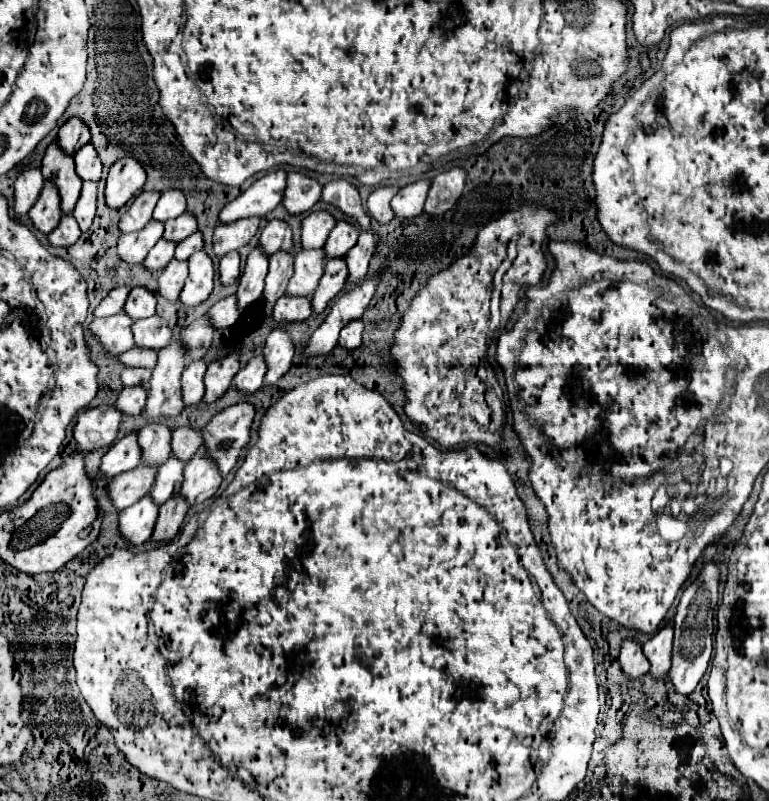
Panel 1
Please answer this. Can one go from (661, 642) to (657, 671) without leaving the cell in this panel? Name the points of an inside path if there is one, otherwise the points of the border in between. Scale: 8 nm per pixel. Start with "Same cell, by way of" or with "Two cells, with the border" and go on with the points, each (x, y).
Same cell, by way of (663, 656)

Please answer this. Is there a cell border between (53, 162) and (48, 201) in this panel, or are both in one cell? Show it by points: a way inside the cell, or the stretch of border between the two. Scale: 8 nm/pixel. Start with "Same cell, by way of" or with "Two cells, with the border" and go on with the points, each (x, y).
Two cells, with the border (45, 182), (48, 182), (51, 186), (54, 186), (57, 189), (57, 194), (59, 195), (60, 200), (61, 216)

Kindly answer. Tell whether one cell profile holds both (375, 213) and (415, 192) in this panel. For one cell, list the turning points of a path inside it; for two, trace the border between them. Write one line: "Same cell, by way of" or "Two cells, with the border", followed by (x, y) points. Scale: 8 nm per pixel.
Two cells, with the border (395, 218), (392, 208), (390, 207), (390, 201), (394, 198), (394, 195), (396, 195), (399, 189)

